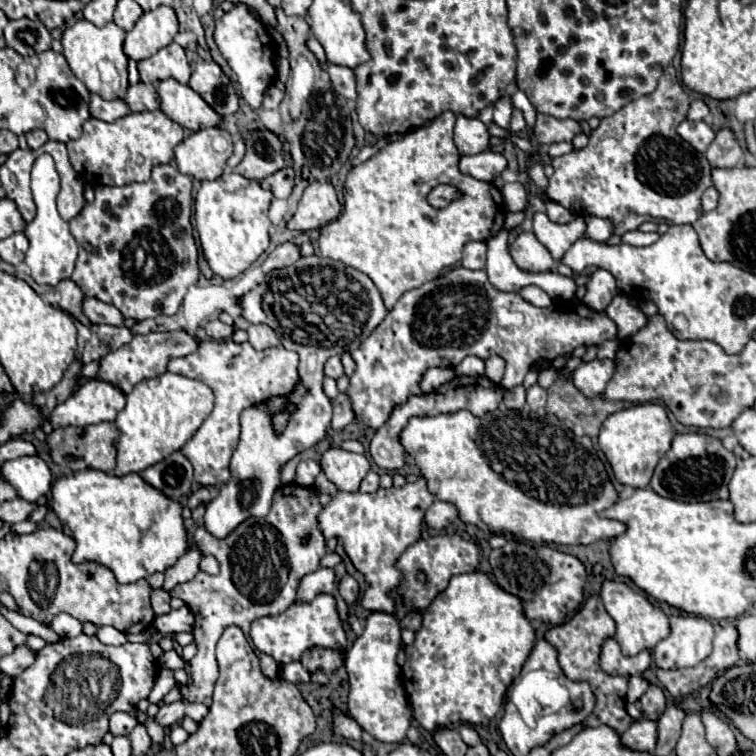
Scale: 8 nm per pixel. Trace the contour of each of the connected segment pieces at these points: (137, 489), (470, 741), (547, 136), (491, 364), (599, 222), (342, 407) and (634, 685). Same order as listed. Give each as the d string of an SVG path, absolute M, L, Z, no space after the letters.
M85 468L61 476L51 486L51 508L69 526L77 542L73 562L81 564L91 560L107 566L121 584L149 578L153 572L165 572L187 552L181 504L153 490L139 474L119 478Z
M461 726L461 728L459 728L459 734L461 734L461 738L463 738L463 742L465 742L467 746L477 746L477 744L481 744L479 734L477 734L471 726Z
M537 114L537 126L533 136L539 144L555 144L555 142L571 142L573 136L581 134L581 124L575 120L557 120L547 114Z
M497 356L485 360L485 376L487 376L491 382L495 382L495 384L501 382L501 378L503 378L503 368L505 368L505 362L501 362L501 358L497 358Z
M585 216L587 220L587 238L595 242L605 242L613 234L613 224L597 216Z
M337 394L337 398L333 398L331 404L333 404L333 418L331 418L333 430L341 430L355 420L347 394Z
M643 676L629 678L629 690L627 690L627 702L637 702L647 690L647 680Z

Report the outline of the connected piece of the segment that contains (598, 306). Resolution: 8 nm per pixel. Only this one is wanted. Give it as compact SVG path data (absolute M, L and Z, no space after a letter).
M597 268L591 274L591 280L587 282L587 294L583 298L583 304L591 310L603 312L605 306L609 306L609 302L613 300L615 294L617 294L615 278L607 270Z

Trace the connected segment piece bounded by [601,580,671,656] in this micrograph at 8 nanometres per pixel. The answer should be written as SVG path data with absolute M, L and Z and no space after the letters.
M607 580L601 588L601 600L605 610L609 612L609 616L615 620L617 624L617 634L615 640L619 642L621 650L625 656L635 656L641 650L651 650L655 648L655 644L663 638L669 636L671 628L669 628L669 618L655 608L643 594L631 590L627 584L623 582L611 582Z

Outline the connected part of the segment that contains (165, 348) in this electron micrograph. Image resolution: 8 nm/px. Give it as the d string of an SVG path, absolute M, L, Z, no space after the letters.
M179 330L179 332L151 332L145 336L137 334L137 336L133 336L133 340L129 344L105 354L99 360L97 380L109 382L115 388L119 388L123 394L129 394L135 388L135 384L149 380L149 378L155 378L155 376L161 376L167 370L167 362L171 358L193 354L197 348L199 348L197 338L183 332L183 330Z

